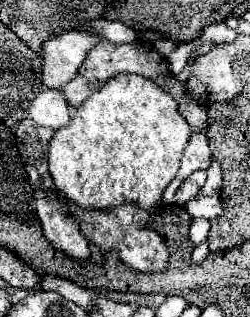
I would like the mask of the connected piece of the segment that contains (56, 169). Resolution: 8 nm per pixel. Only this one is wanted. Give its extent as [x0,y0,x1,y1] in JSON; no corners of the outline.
[50,73,186,209]

